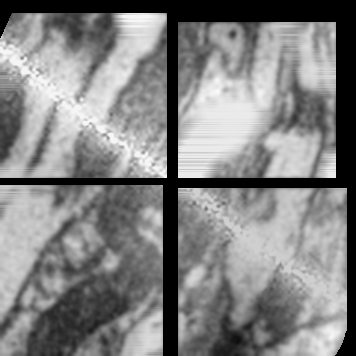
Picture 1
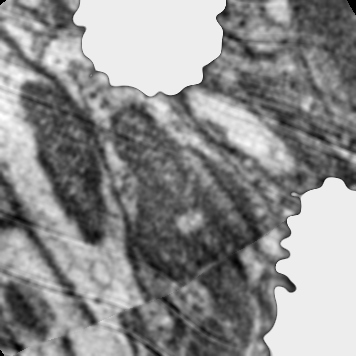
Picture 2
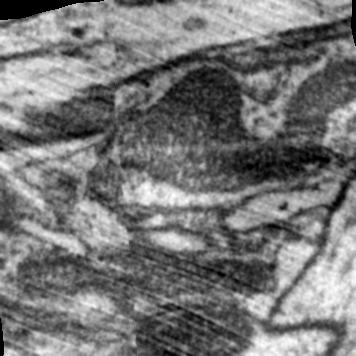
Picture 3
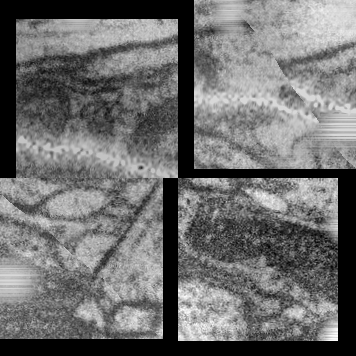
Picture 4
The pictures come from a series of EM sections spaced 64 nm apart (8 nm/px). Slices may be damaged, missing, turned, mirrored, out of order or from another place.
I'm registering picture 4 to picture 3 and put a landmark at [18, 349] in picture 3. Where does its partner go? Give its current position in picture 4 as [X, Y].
[190, 296]

